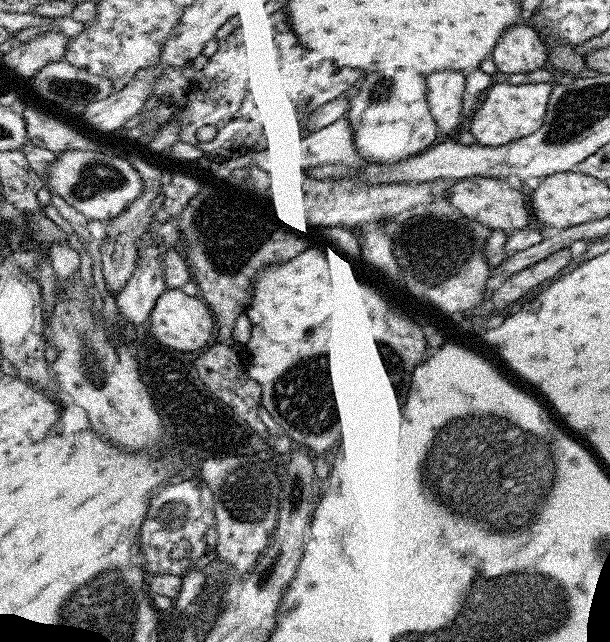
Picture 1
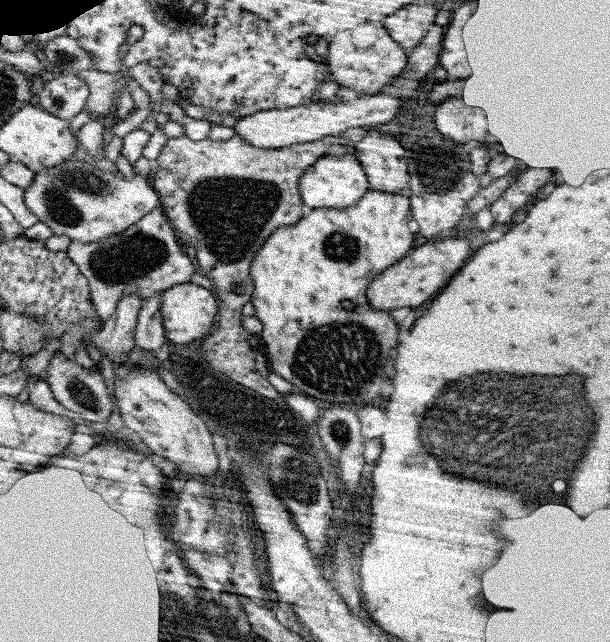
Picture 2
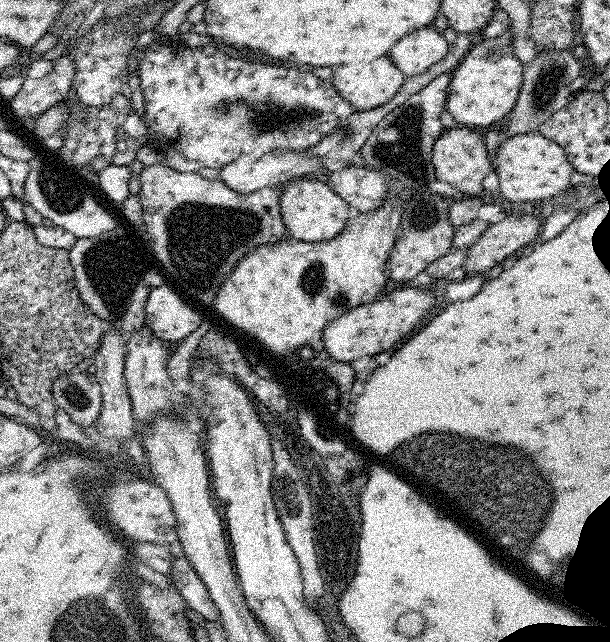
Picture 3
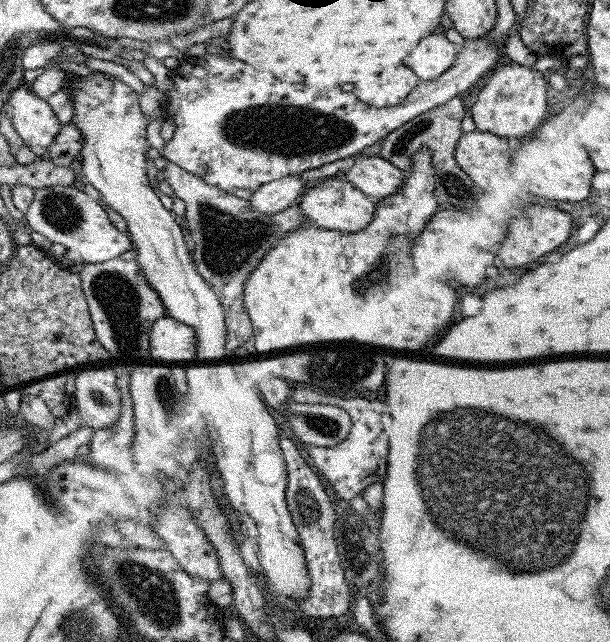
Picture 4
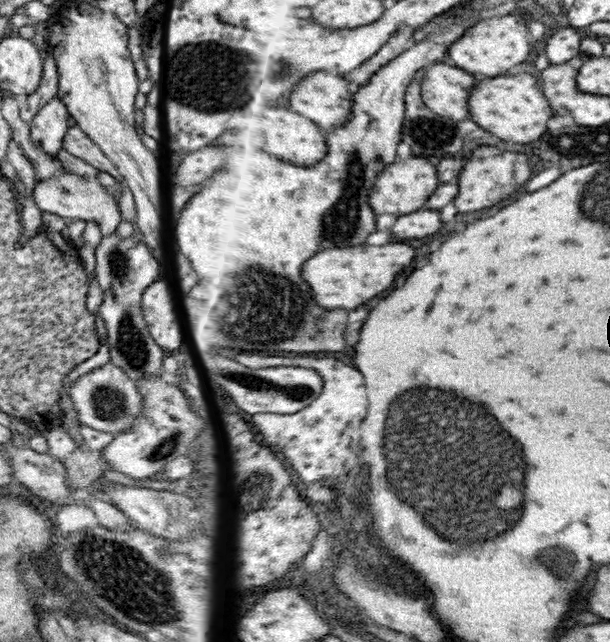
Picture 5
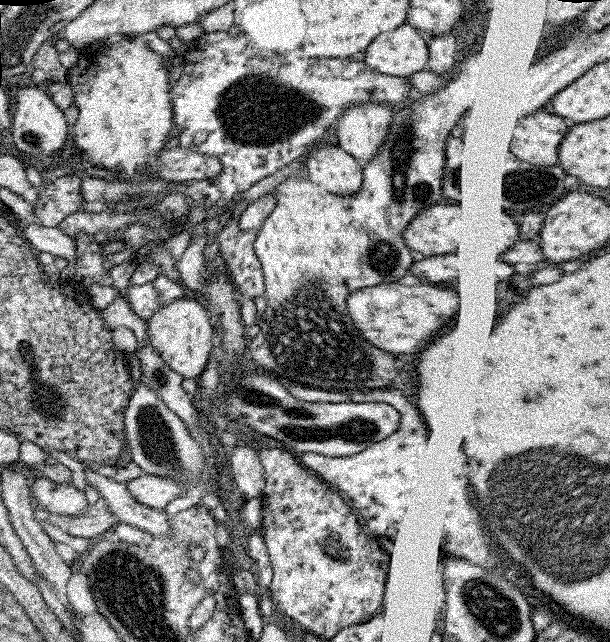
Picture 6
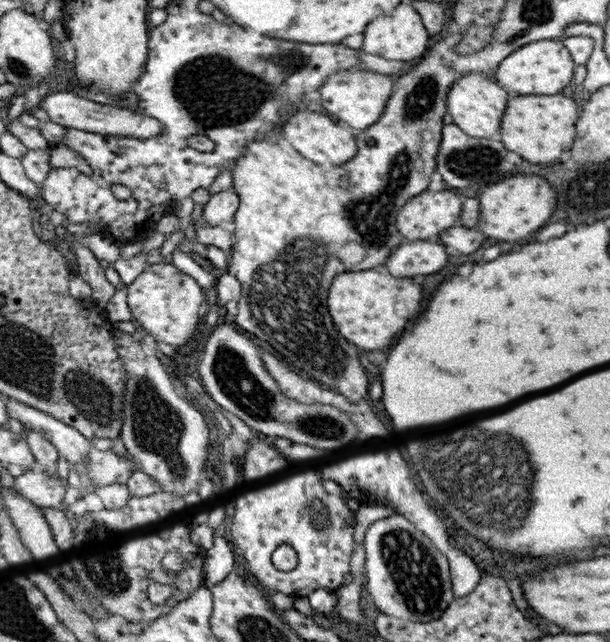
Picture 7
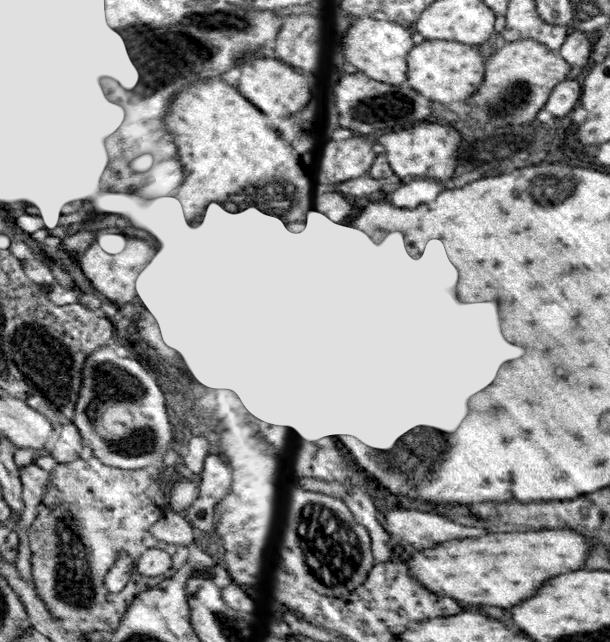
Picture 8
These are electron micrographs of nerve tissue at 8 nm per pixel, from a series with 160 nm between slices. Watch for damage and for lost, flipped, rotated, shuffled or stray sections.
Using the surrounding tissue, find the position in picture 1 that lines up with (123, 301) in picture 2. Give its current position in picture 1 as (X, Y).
(103, 289)

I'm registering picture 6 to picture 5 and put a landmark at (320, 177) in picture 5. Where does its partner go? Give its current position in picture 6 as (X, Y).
(372, 223)

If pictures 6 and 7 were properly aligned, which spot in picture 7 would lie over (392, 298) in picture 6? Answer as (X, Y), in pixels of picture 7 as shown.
(386, 289)

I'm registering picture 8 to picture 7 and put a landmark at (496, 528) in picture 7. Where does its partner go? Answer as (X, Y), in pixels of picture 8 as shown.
(425, 508)

